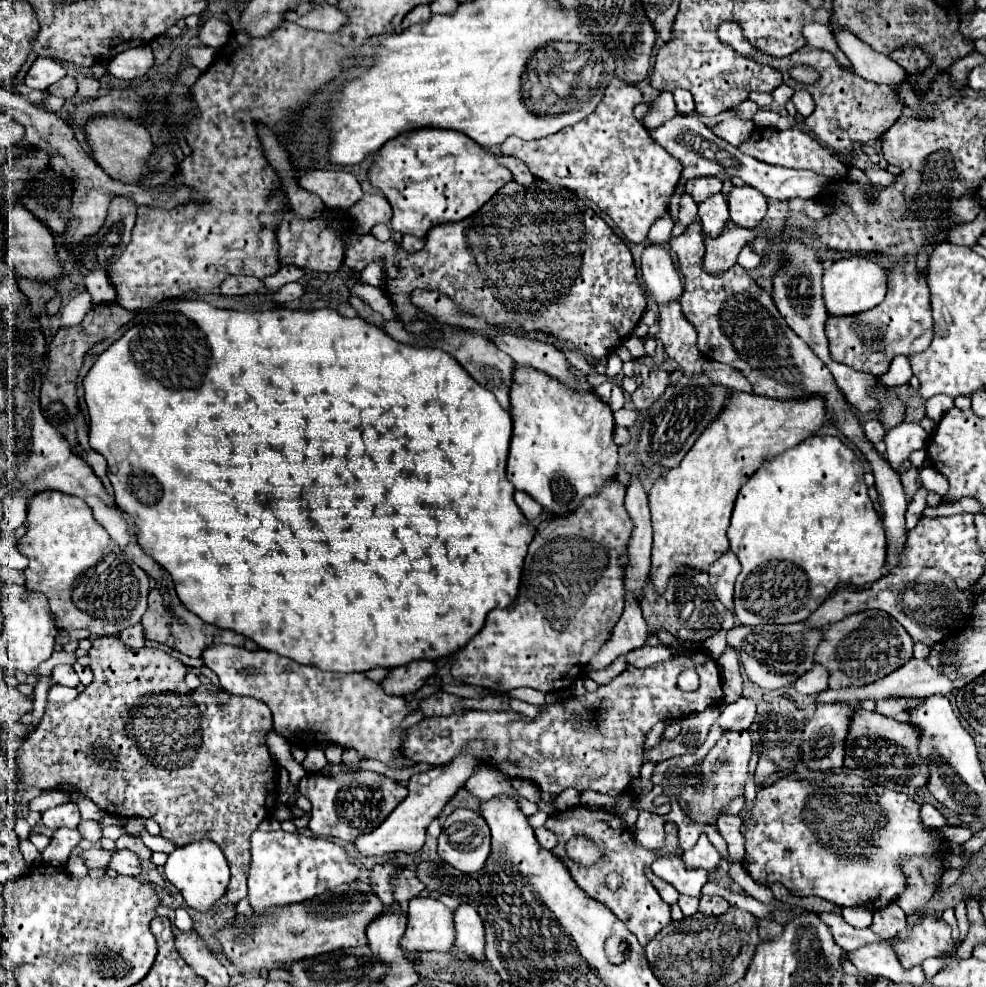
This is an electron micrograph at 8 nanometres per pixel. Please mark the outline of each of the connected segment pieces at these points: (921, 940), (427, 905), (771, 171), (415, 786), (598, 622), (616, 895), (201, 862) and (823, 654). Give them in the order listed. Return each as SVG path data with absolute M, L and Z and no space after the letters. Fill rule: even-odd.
M922 916L908 928L906 938L894 944L896 956L904 970L920 966L926 958L938 958L940 952L954 948L954 940L950 936L950 926L942 918Z
M434 898L410 900L408 928L400 946L404 952L450 950L454 946L452 910Z
M678 114L676 118L668 120L664 126L650 130L650 136L674 158L678 158L684 166L684 178L702 178L702 176L714 176L722 182L728 182L730 178L738 176L748 186L762 192L766 198L774 200L792 200L792 198L816 198L820 196L826 186L832 182L826 176L820 176L812 170L794 170L784 166L772 166L766 162L760 162L744 152L740 152L736 146L730 146L728 142L716 138L708 126L704 126L696 116Z
M470 742L468 750L456 756L448 766L436 766L430 772L414 774L408 780L408 792L410 792L408 798L384 820L382 826L378 826L370 834L360 834L360 838L356 838L354 842L354 850L362 856L384 856L392 852L406 852L406 854L418 852L426 842L428 824L442 812L442 808L458 792L458 788L466 784L474 768L480 766L480 758L476 758L476 754L480 752L480 746L484 746L484 742Z
M610 480L602 486L600 494L584 498L574 514L552 516L538 528L522 572L520 594L526 594L526 598L520 596L512 606L504 610L496 608L488 614L484 628L454 656L452 676L458 682L482 686L498 694L506 694L520 686L540 692L558 692L576 682L590 658L610 638L624 610L624 564L620 558L628 548L634 528L624 508L624 494L626 488L618 480Z
M624 792L624 794L618 796L616 800L618 800L618 804L616 804L614 808L610 808L610 810L608 810L608 808L596 808L596 810L594 810L594 808L578 806L578 808L560 812L560 814L548 818L546 828L548 828L548 830L554 830L554 832L558 834L560 842L558 842L558 846L556 846L552 852L568 866L568 870L570 870L572 878L578 882L578 886L580 886L590 898L594 898L594 900L602 902L604 906L608 906L608 908L612 910L612 914L614 914L616 918L620 918L620 920L626 924L626 928L638 938L638 942L640 942L642 946L646 946L664 926L668 926L668 924L672 922L672 918L670 918L670 906L660 898L660 894L656 892L656 888L652 886L652 882L644 876L644 868L650 866L650 864L654 862L654 856L658 856L660 852L658 852L658 850L652 852L652 850L642 848L642 846L634 840L632 832L624 826L622 818L620 818L622 812L632 806L632 800L634 800L634 798L632 798L628 792ZM578 834L588 836L598 848L602 848L602 858L600 858L594 866L584 868L584 866L580 866L580 864L572 864L572 860L568 858L564 846L566 846L566 842L568 842L570 838L574 838L574 836L578 836ZM610 872L618 872L618 874L622 876L622 886L620 886L616 892L612 892L612 890L606 888L606 876L608 876Z
M204 840L176 848L172 854L168 854L168 862L164 866L164 878L180 890L190 908L198 912L208 912L224 896L230 880L230 868L226 864L220 846L216 846L210 840Z
M864 610L832 624L826 630L824 642L816 652L816 664L830 670L830 688L834 690L866 686L904 666L912 658L912 646L914 642L908 632L888 612Z

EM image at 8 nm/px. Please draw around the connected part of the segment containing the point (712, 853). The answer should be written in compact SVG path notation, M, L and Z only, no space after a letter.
M702 834L696 842L694 848L690 848L688 852L684 852L684 862L688 868L704 868L708 872L712 872L716 868L716 864L720 862L720 854L714 848L714 844L708 840L706 834Z

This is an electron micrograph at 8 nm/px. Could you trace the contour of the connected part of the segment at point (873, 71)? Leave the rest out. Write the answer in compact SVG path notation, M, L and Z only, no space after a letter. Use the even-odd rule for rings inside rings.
M838 28L832 30L838 48L850 58L854 72L866 80L872 80L876 84L892 84L900 86L906 78L906 72L892 62L888 56L872 50L868 44L864 44L860 38L856 38L850 30Z

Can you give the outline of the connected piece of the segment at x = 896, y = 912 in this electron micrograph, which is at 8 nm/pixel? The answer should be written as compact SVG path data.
M890 902L884 910L876 910L874 912L874 922L870 926L870 930L874 934L878 934L882 940L888 938L896 938L900 936L904 930L908 928L908 920L904 910L900 910L898 904Z

